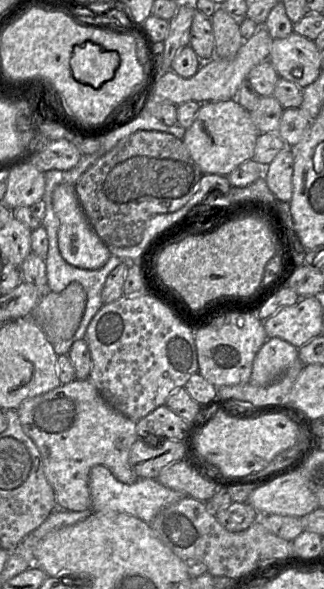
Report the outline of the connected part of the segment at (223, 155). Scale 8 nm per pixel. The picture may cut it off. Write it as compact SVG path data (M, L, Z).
M225 100L201 104L182 141L203 174L227 176L243 162L253 159L259 134L250 112L235 100Z

